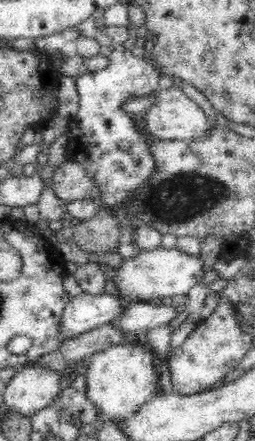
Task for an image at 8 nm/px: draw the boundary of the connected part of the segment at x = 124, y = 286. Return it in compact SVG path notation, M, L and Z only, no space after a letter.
M157 247L153 251L142 251L136 257L127 259L119 269L113 271L113 282L121 292L120 297L126 303L147 302L149 299L186 295L195 285L198 285L206 271L200 255L188 255L179 249L163 249Z

